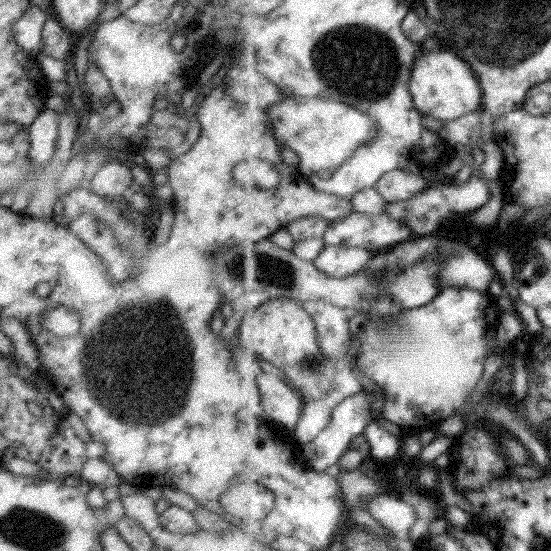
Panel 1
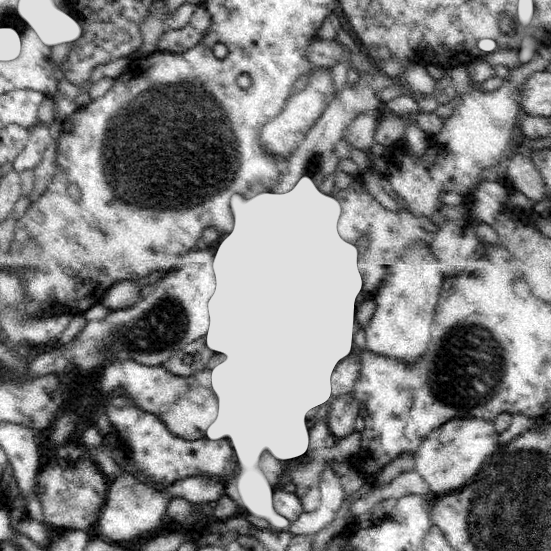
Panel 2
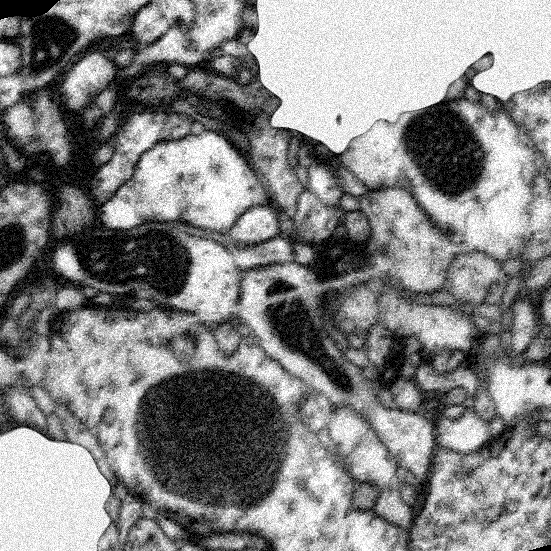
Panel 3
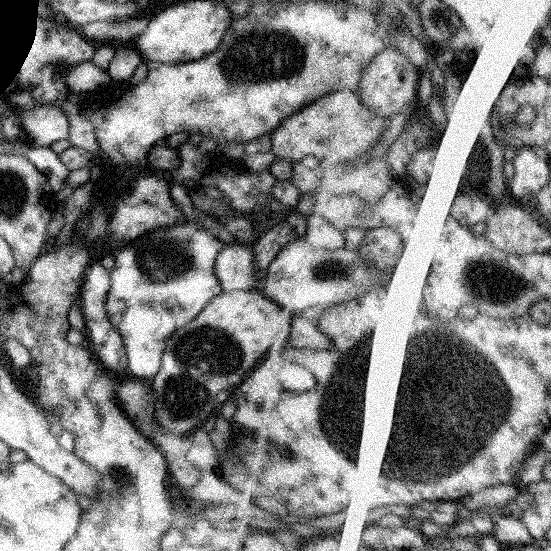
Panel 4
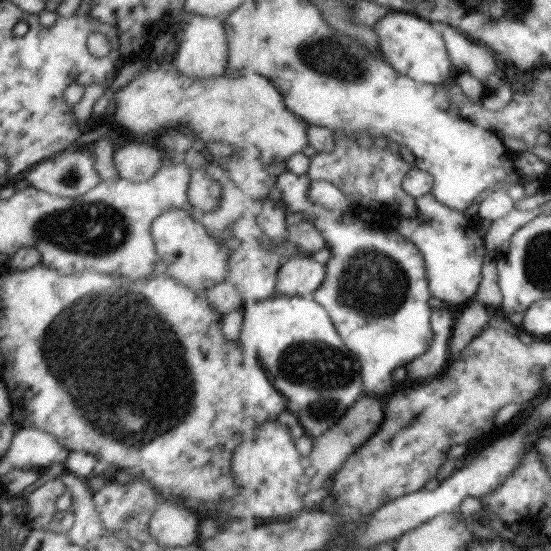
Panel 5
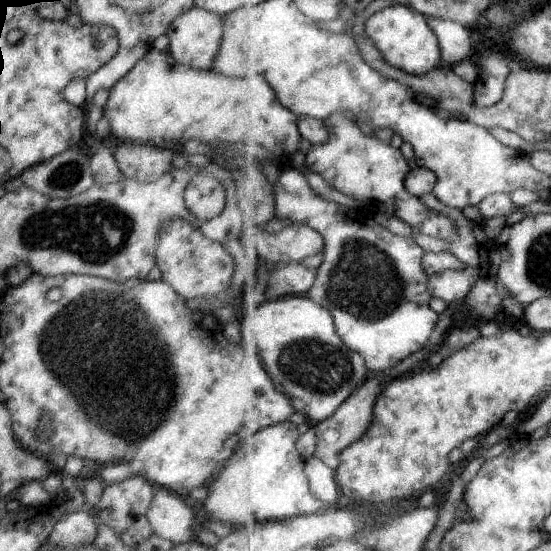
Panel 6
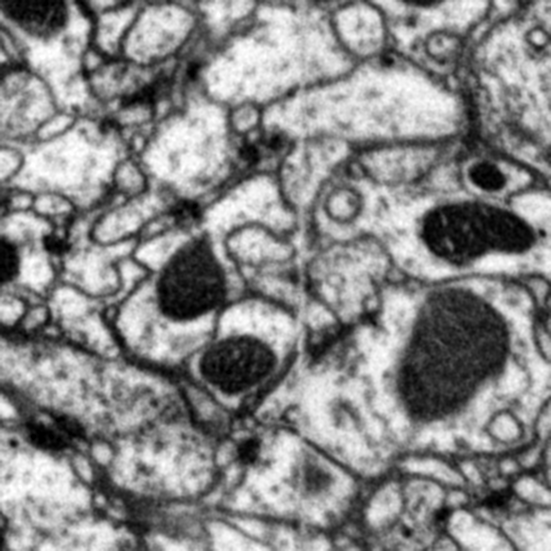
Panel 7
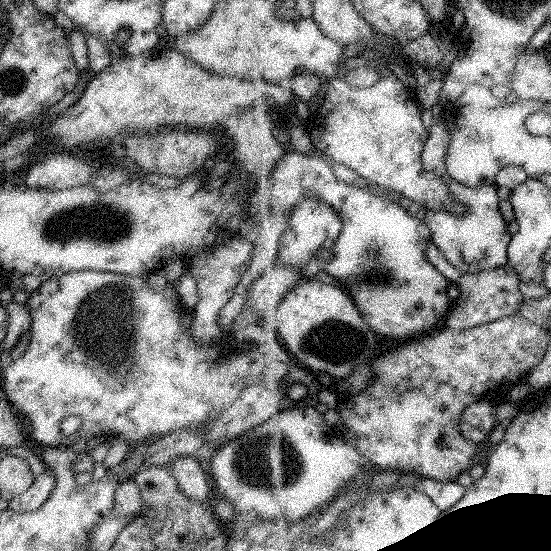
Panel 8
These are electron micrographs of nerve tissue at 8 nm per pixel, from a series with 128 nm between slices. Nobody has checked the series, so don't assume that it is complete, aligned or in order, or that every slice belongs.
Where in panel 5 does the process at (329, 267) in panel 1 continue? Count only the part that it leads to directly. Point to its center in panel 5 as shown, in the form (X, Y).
(302, 276)

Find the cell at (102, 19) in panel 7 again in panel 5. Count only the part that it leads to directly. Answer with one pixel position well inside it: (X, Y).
(467, 56)

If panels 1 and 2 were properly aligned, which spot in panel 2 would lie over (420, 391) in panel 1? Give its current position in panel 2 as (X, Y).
(139, 432)

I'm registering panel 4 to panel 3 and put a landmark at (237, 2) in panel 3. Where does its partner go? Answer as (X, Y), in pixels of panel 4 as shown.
(16, 167)

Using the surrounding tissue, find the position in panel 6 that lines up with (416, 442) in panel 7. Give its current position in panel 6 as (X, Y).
(134, 442)

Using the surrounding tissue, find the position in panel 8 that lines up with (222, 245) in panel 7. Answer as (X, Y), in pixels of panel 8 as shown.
(344, 226)

